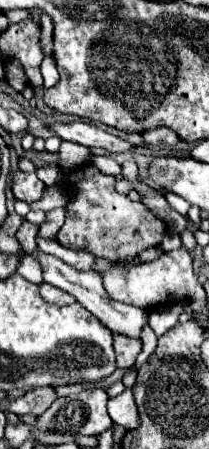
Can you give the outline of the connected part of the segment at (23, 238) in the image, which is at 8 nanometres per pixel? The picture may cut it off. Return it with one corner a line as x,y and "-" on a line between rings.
24,219
20,229
18,229
18,233
16,233
16,239
20,241
24,253
36,251
36,235
38,235
38,225
34,225
34,223

